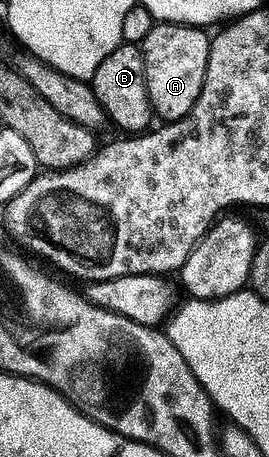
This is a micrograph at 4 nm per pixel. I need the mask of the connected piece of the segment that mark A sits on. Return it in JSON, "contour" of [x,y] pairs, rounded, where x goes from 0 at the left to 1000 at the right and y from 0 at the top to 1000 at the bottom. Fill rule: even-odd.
{"contour":[[[602,53],[554,63],[532,92],[546,171],[554,173],[554,212],[569,243],[602,265],[673,263],[740,223],[740,206],[762,186],[762,164],[777,142],[777,98],[784,79],[743,61],[703,61],[691,53]]]}

